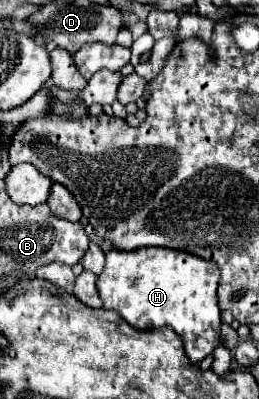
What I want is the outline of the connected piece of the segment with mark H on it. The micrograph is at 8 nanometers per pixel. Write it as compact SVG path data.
M140 248L140 250L110 250L106 254L106 266L98 276L100 298L104 308L116 310L130 326L140 330L170 326L184 342L186 354L192 364L198 364L220 344L220 308L216 300L220 270L214 262L202 260L194 254L172 248Z

